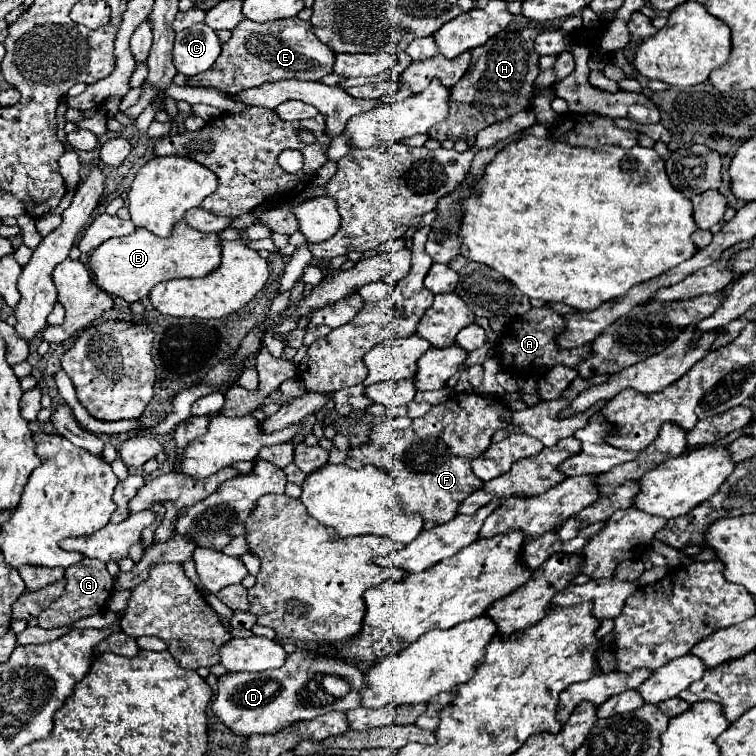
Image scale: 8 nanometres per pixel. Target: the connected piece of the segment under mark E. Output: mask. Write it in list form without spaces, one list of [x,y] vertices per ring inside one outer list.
[[[283,18],[275,22],[243,20],[233,28],[231,38],[223,44],[219,60],[199,76],[189,78],[191,86],[209,86],[225,94],[239,94],[277,80],[321,80],[333,72],[335,54],[313,34],[313,26],[305,20]]]

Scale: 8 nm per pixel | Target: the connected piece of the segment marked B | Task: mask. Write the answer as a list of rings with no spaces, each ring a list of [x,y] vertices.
[[[179,222],[175,224],[173,232],[169,238],[159,238],[153,232],[145,230],[145,228],[137,228],[131,236],[123,236],[123,238],[111,238],[105,244],[101,244],[89,258],[91,270],[95,274],[95,278],[99,278],[99,288],[103,288],[109,294],[115,294],[123,300],[137,302],[141,298],[145,298],[153,286],[157,286],[159,282],[165,280],[173,280],[173,278],[203,278],[209,272],[217,270],[221,266],[221,238],[217,232],[199,232],[195,228],[191,228],[187,222]]]

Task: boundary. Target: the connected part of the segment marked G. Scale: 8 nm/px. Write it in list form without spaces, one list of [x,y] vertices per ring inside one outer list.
[[[83,558],[79,564],[71,566],[65,570],[65,580],[67,586],[63,594],[39,614],[39,626],[41,628],[57,628],[57,626],[69,626],[79,618],[99,614],[101,608],[105,606],[105,600],[111,596],[113,590],[113,576],[107,572],[105,562],[93,560],[93,558]]]

